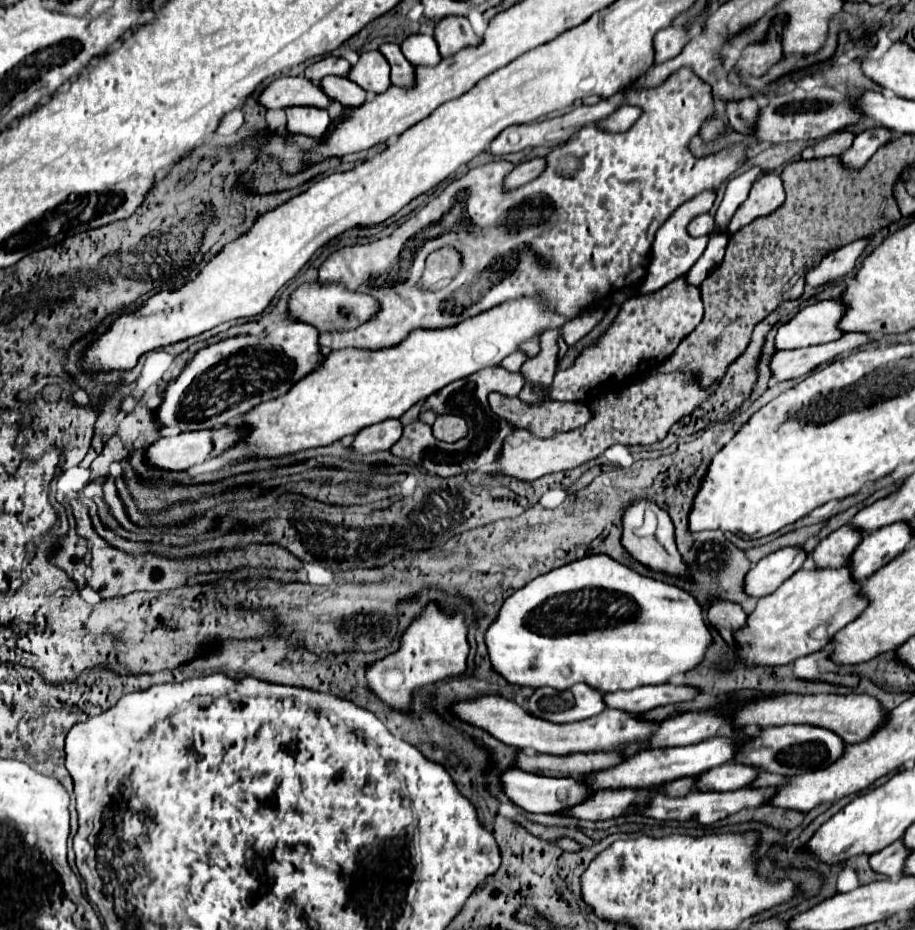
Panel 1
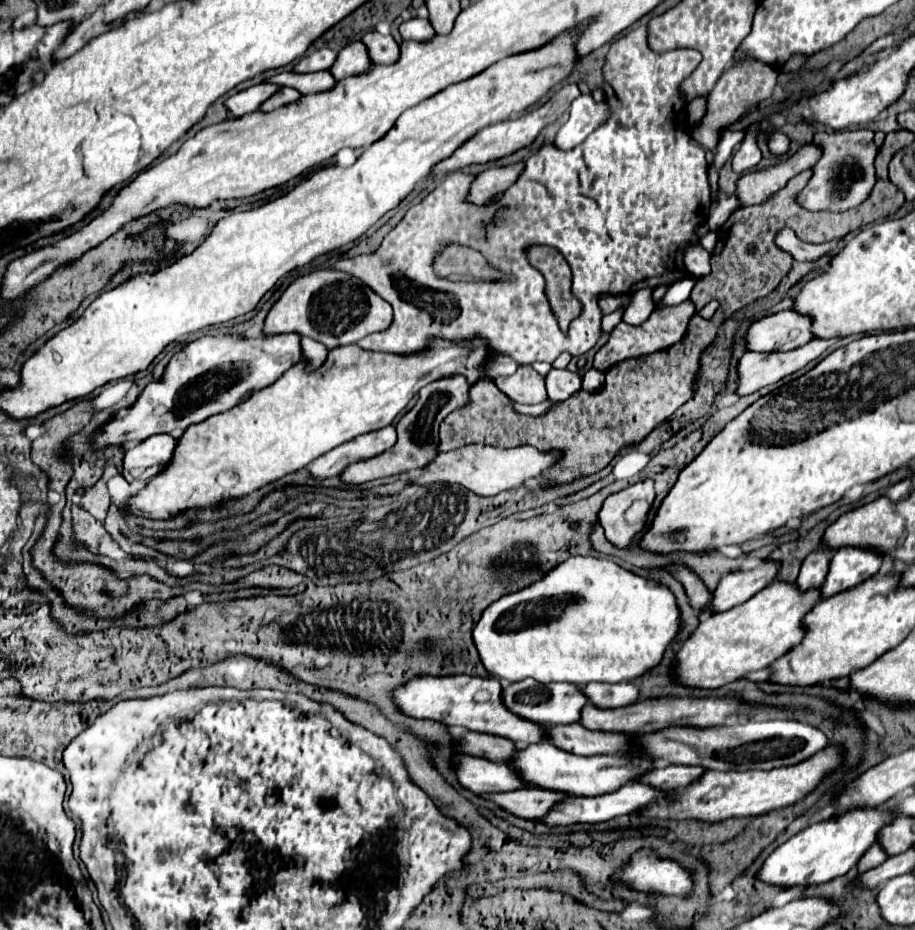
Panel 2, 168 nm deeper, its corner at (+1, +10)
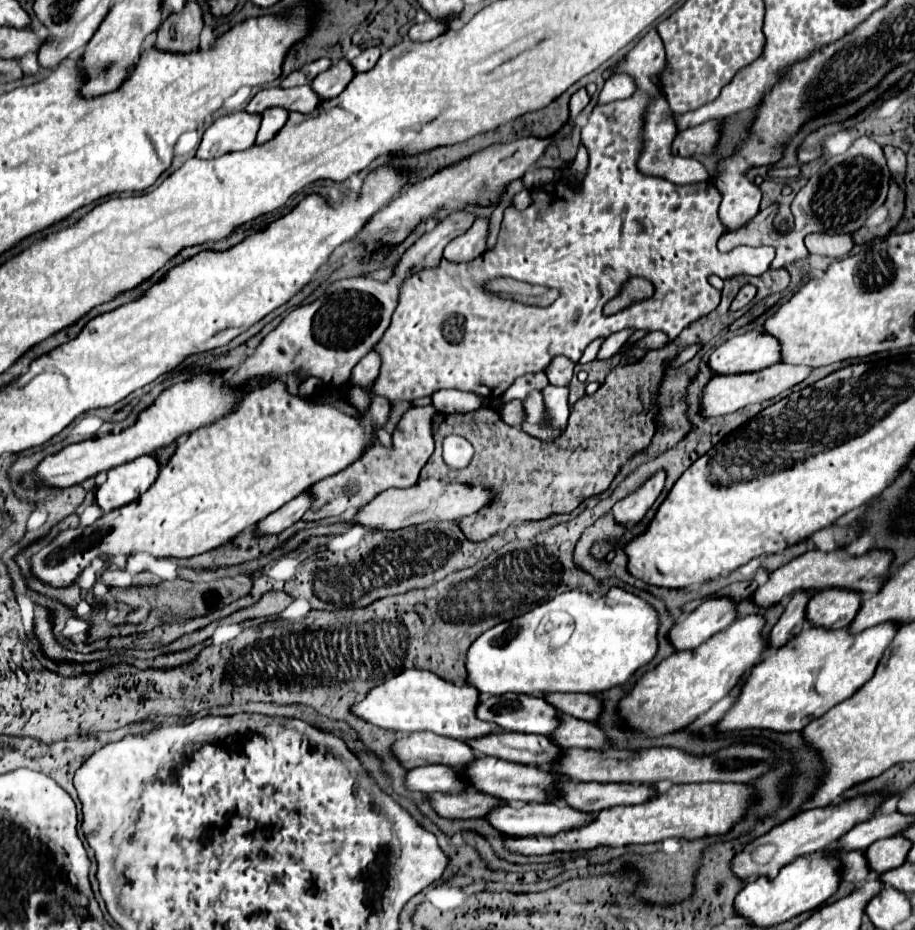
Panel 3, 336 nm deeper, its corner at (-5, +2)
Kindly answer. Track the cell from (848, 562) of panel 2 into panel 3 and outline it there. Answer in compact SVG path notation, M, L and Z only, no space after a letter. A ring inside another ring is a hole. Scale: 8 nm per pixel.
M821 590L807 602L807 622L811 626L823 626L827 630L839 630L849 626L861 606L861 594L849 590Z

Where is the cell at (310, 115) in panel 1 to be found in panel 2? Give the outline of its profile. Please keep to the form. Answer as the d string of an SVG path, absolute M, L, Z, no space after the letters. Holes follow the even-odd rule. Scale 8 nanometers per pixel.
M281 88L277 94L273 94L269 100L263 102L261 110L269 112L269 110L275 110L275 108L281 108L281 106L287 106L289 102L297 102L297 98L301 98L301 92L299 92L299 90Z

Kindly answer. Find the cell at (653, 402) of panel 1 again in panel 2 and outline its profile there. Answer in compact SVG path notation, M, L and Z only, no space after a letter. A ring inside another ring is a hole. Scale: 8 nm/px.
M467 444L457 450L439 454L427 468L421 478L413 478L411 484L427 484L427 482L445 482L445 484L461 484L463 488L479 494L479 496L495 496L503 490L517 488L531 478L537 478L541 470L549 470L561 454L557 450L541 452L533 450L533 446L517 446L511 450L501 450L497 446L483 444Z

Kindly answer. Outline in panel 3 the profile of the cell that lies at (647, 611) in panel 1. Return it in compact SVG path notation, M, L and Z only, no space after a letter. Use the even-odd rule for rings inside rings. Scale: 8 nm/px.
M611 588L599 600L593 600L587 592L571 590L479 636L467 652L465 682L475 686L479 694L493 696L507 692L535 696L545 692L599 694L621 686L637 668L651 662L657 652L657 626L657 612L621 588ZM553 610L563 610L575 620L571 638L559 648L551 646L549 638L535 634L541 618Z

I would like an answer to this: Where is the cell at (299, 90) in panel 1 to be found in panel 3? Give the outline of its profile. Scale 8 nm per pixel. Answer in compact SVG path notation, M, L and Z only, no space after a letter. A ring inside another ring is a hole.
M235 112L217 118L205 130L195 156L209 160L209 158L219 158L223 154L231 154L233 150L245 150L247 146L255 144L259 124L261 116L247 112Z

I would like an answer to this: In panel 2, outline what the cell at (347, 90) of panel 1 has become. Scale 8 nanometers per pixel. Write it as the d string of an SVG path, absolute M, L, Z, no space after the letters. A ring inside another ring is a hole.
M327 70L323 72L309 72L309 74L297 74L297 72L281 72L269 82L275 82L279 86L291 86L301 90L301 94L319 94L325 90L333 90L337 80Z

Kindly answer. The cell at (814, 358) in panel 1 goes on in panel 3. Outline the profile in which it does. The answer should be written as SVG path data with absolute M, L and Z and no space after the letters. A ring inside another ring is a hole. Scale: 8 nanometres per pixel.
M775 364L775 366L767 366L759 372L749 372L749 374L733 374L733 376L715 376L707 382L707 386L703 388L701 394L701 408L699 414L703 418L711 418L711 416L725 416L731 414L739 408L745 408L749 404L755 402L763 402L769 398L775 398L777 394L781 394L787 388L793 388L795 384L803 382L809 376L811 368L807 366L789 366L789 364Z

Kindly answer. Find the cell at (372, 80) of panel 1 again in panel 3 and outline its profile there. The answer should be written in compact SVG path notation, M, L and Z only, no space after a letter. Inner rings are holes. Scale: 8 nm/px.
M345 60L339 62L337 66L331 66L329 70L321 72L319 76L315 76L315 80L311 82L311 88L319 96L319 104L339 96L345 90L345 86L351 82L353 76L355 76L355 72L351 70L351 64Z

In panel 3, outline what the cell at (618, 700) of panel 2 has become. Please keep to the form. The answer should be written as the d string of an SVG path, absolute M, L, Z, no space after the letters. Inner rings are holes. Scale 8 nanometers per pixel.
M541 694L541 698L559 712L571 714L579 720L593 722L601 714L601 700L593 694Z

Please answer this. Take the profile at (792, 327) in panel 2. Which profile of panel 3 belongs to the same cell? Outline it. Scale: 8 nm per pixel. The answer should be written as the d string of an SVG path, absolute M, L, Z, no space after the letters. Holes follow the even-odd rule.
M759 330L747 332L743 336L733 336L723 342L711 356L709 368L717 374L745 374L763 370L765 366L777 364L781 358L781 348L775 338Z

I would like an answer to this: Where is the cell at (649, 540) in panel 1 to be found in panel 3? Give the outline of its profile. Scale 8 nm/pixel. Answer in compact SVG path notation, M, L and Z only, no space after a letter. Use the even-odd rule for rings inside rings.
M659 470L651 478L647 478L639 488L635 488L627 498L619 500L613 506L615 520L619 524L639 522L647 514L651 504L657 500L657 496L661 494L663 484L665 484L665 470Z

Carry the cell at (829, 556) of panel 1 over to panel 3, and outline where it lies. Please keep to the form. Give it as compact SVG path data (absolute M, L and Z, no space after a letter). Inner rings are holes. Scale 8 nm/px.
M807 592L793 594L789 604L785 606L785 612L777 620L777 624L769 632L769 648L779 648L783 642L789 642L799 634L799 630L805 624L805 606L807 606Z

